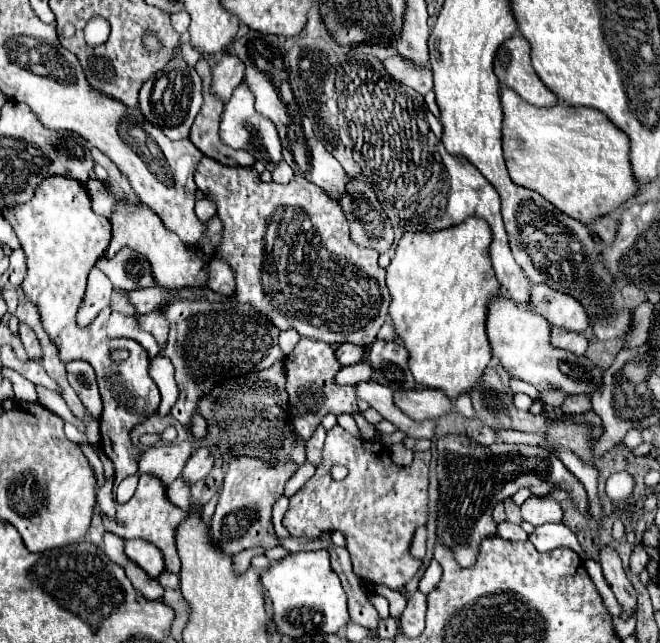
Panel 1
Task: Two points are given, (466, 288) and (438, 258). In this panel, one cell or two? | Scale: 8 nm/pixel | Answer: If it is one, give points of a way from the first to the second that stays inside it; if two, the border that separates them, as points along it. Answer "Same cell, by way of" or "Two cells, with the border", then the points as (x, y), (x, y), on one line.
Same cell, by way of (453, 253)

